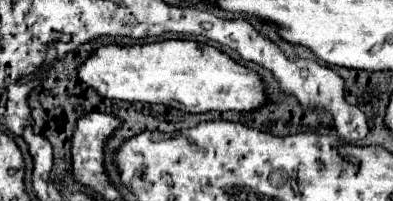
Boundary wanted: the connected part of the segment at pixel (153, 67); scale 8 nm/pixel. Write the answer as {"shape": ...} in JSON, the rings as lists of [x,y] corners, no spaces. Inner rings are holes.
{"shape":[[[166,40],[136,46],[102,46],[78,68],[82,82],[112,100],[164,104],[182,112],[236,110],[252,112],[268,104],[258,72],[234,62],[228,54],[192,40]]]}

